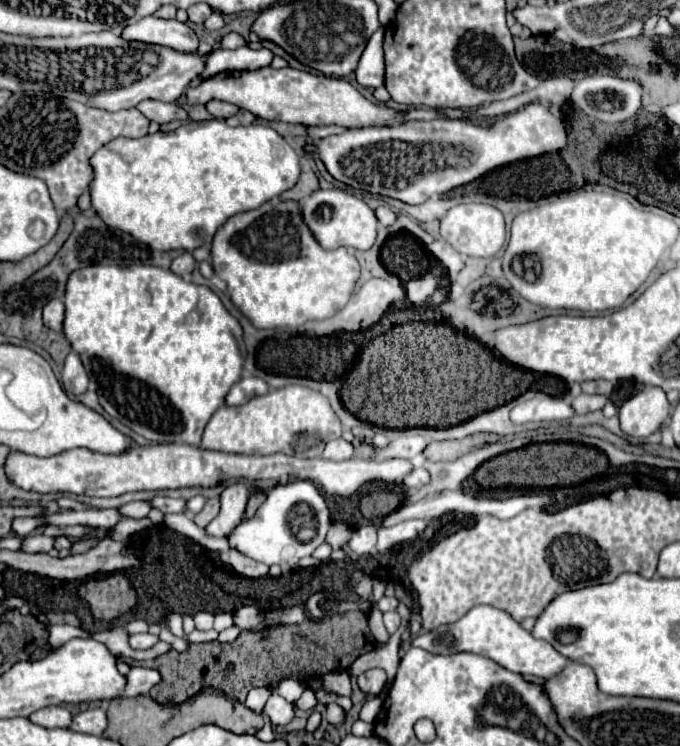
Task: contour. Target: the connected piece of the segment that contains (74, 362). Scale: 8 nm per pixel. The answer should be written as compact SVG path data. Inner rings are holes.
M72 351L66 357L64 369L62 369L62 383L64 383L64 389L72 395L82 395L88 389L88 375L76 351Z

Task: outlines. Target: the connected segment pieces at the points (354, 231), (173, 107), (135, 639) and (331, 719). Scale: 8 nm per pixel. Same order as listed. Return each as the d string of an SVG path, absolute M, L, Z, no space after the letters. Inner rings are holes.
M318 189L302 205L304 205L304 221L308 221L308 227L312 229L320 245L324 245L324 249L336 249L340 245L346 245L358 251L368 251L378 237L376 213L362 199L342 189Z
M144 99L136 105L136 109L146 115L150 121L156 123L168 123L174 119L188 119L186 111L178 105L178 103L164 103L164 101L156 101L156 99Z
M138 633L138 635L132 635L132 637L130 637L130 645L132 645L134 649L150 649L150 647L154 647L158 641L160 641L160 637L158 637L158 635L152 635L152 633Z
M330 703L328 707L326 707L326 721L328 723L332 723L332 725L338 725L338 723L342 723L344 721L344 709L342 707L338 707L336 703Z

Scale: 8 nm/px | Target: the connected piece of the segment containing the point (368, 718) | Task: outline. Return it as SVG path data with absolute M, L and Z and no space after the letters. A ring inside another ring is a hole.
M370 697L370 699L364 703L362 711L360 711L360 719L366 721L366 723L374 723L380 707L382 707L382 699L380 699L380 697Z

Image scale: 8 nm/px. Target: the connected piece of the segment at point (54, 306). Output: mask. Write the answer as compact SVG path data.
M52 299L44 305L44 325L62 331L62 321L64 321L64 305L60 299Z

